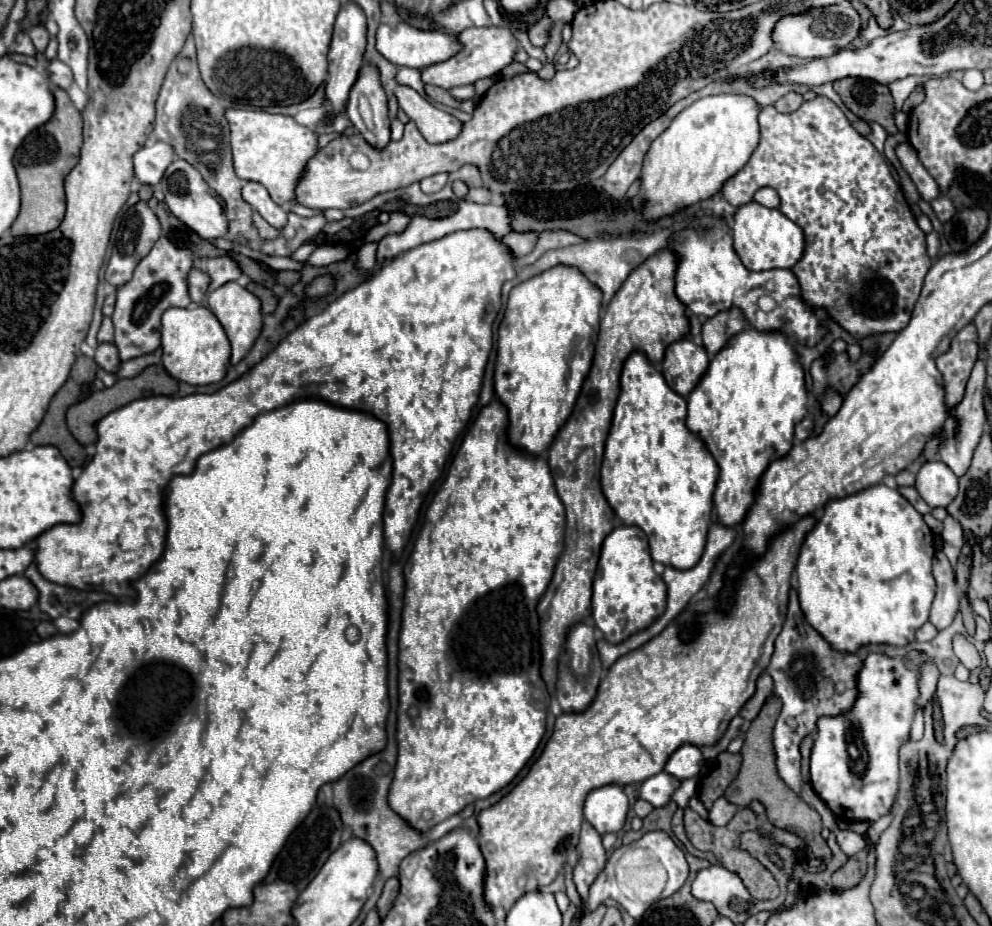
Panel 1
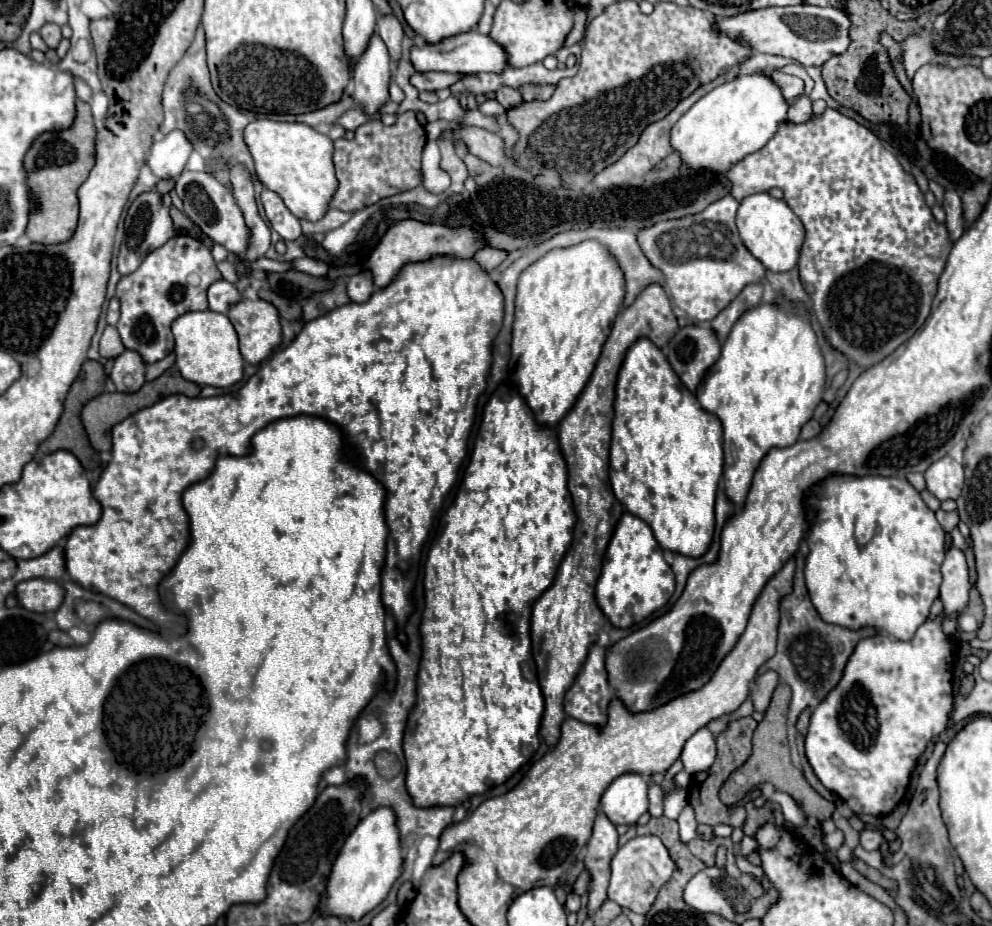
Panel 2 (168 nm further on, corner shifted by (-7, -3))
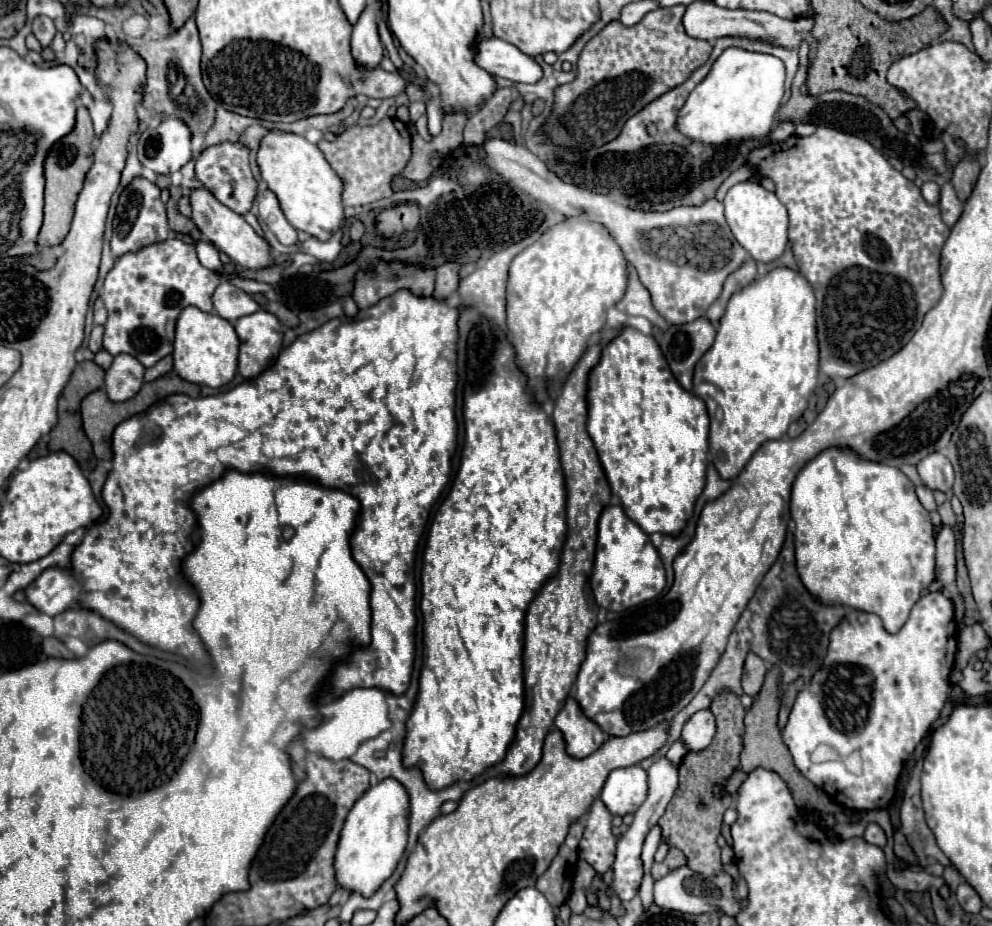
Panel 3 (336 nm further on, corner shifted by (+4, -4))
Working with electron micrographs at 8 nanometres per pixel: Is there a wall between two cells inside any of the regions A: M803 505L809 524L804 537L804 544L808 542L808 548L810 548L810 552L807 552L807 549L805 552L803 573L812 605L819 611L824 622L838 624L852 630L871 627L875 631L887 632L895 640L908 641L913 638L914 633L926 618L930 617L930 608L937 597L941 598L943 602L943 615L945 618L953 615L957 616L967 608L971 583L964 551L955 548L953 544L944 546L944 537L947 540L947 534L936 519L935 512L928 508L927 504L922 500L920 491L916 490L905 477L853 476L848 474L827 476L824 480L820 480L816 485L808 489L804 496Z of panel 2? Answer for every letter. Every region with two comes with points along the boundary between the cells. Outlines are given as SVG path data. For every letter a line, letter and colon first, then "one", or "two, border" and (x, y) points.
A: two, border (948, 546), (944, 551), (944, 558), (940, 564), (942, 581), (938, 588), (939, 596)

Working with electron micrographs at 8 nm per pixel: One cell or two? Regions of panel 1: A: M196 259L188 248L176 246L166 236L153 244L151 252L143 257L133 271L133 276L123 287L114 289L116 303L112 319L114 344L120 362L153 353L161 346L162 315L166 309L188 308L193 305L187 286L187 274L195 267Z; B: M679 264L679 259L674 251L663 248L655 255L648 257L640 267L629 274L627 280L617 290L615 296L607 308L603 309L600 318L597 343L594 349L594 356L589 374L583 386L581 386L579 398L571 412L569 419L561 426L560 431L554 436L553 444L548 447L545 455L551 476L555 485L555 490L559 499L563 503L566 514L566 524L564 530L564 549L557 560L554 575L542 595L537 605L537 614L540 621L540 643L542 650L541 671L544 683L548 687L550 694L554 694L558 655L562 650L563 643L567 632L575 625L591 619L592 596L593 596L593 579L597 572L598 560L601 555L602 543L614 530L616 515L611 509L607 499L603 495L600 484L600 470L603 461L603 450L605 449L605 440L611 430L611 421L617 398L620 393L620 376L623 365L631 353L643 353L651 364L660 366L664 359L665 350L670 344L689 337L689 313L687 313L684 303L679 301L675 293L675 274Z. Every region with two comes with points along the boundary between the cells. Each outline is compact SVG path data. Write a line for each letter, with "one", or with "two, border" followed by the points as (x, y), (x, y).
A: one
B: one

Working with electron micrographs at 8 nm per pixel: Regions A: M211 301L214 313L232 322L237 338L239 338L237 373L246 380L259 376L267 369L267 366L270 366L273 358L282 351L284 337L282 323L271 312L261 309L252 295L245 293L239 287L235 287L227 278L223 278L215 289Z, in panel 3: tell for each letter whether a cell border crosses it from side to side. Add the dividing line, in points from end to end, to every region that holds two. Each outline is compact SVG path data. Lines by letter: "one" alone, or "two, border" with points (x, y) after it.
A: two, border (260, 308), (248, 314), (242, 314), (232, 322)

